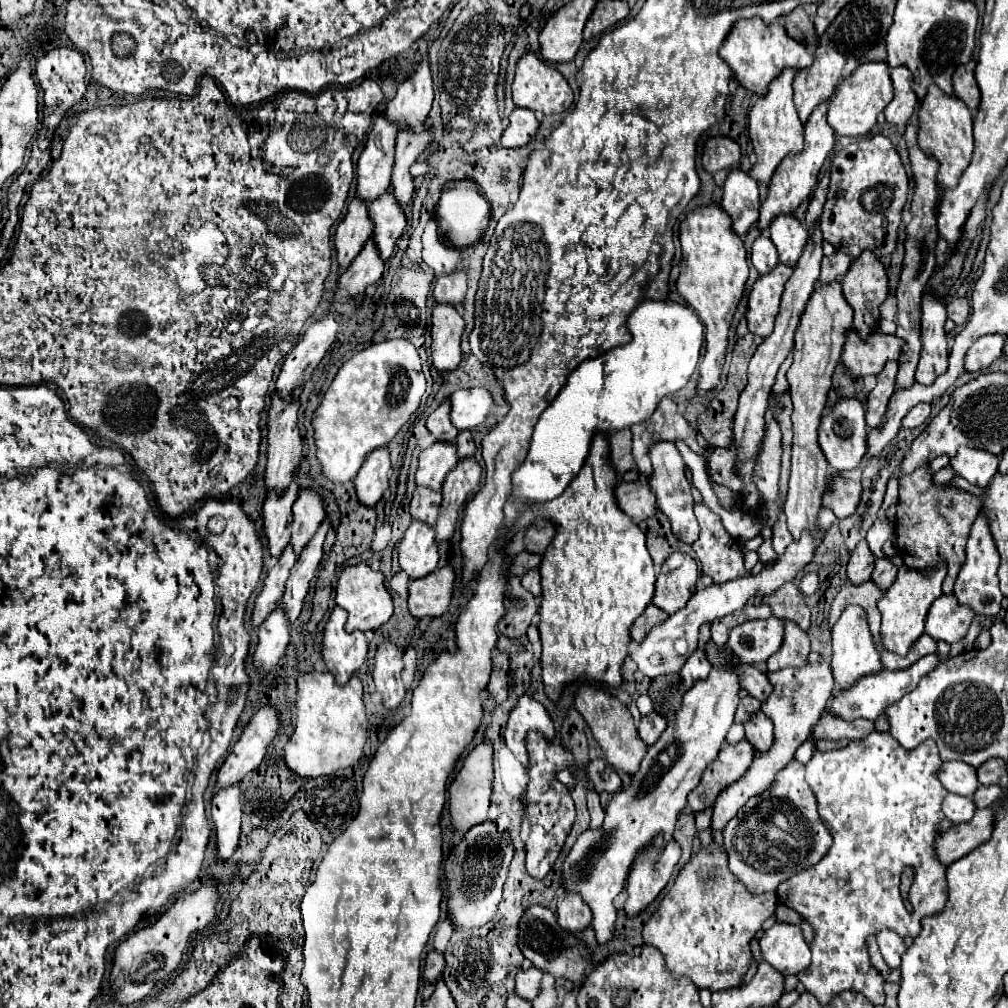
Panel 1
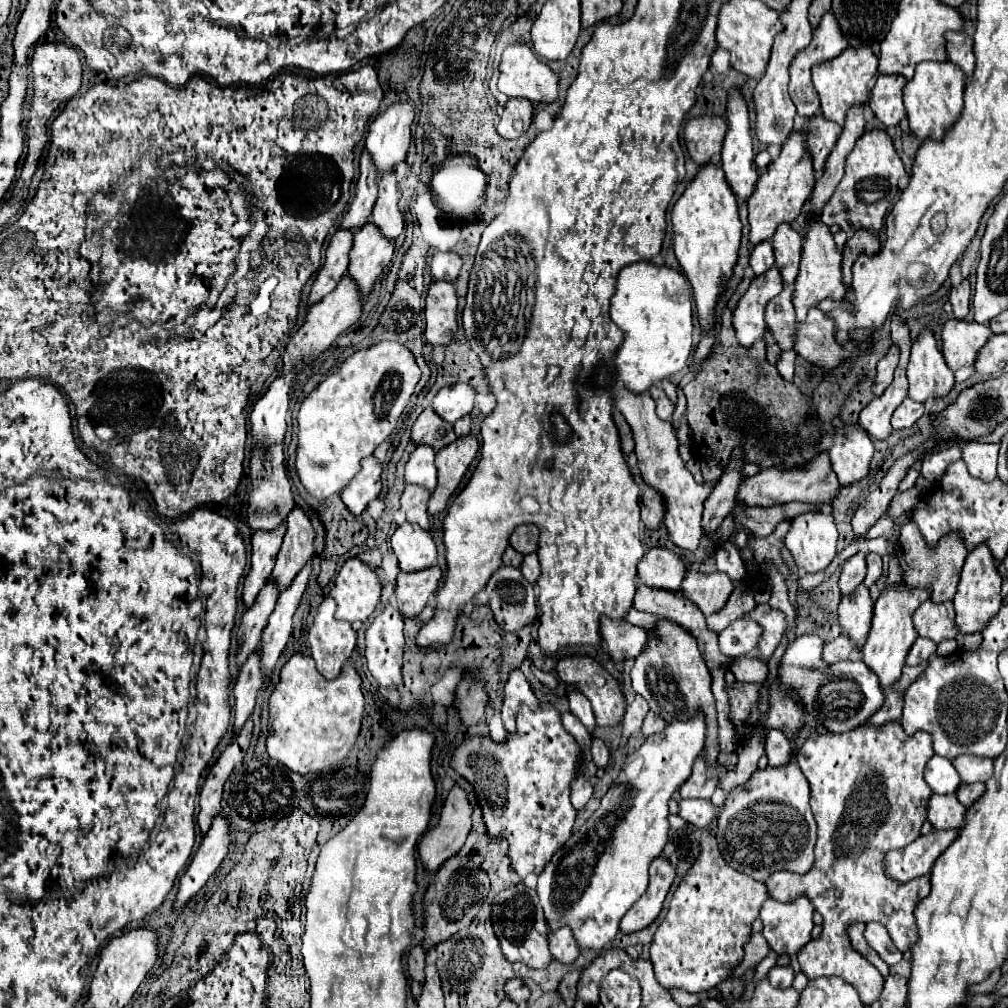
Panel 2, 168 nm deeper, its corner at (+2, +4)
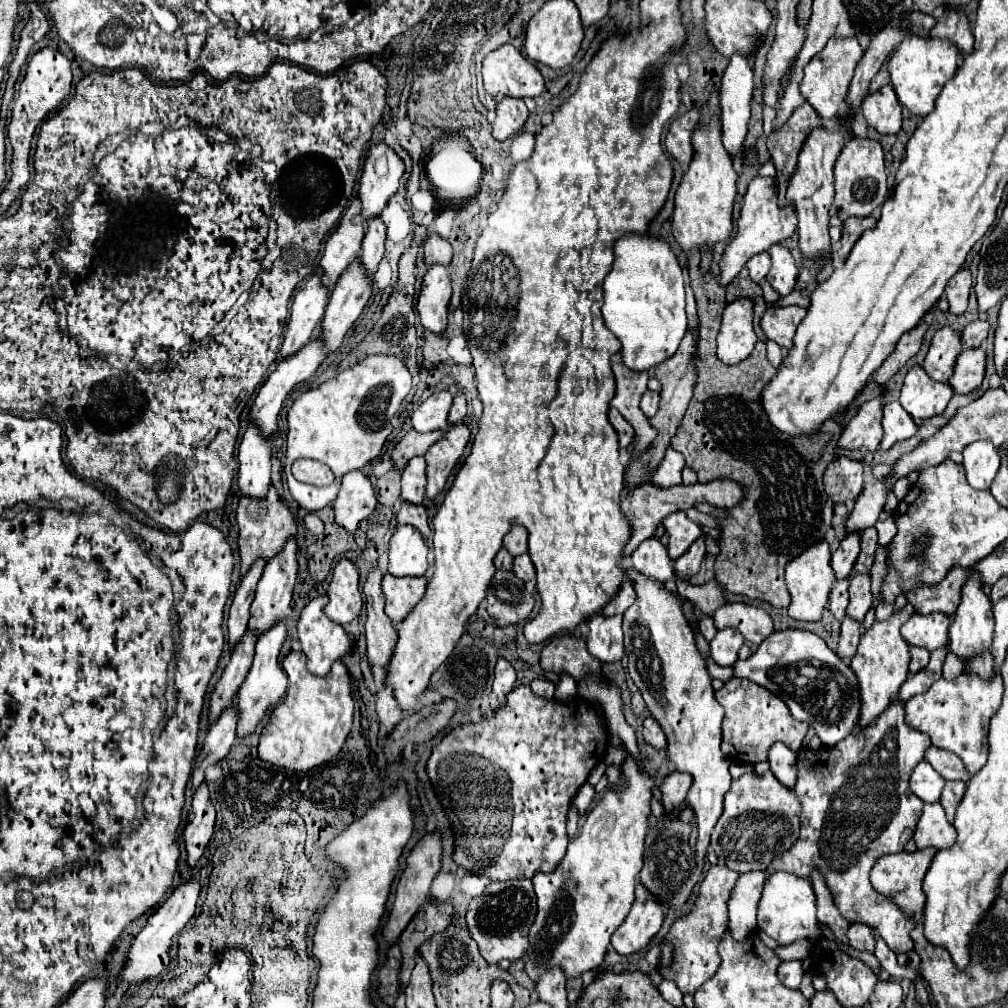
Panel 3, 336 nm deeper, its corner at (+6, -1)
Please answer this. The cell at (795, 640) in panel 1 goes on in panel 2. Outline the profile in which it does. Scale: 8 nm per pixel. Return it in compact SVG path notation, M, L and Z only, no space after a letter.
M757 605L753 611L749 611L745 615L745 619L755 621L763 629L757 647L761 651L761 657L769 659L773 655L775 647L779 645L785 629L787 629L785 615L773 607L769 607L769 605Z

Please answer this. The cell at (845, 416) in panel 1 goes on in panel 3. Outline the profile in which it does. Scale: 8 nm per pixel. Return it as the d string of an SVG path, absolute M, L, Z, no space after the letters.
M835 458L825 472L825 490L833 502L851 502L863 490L863 462Z

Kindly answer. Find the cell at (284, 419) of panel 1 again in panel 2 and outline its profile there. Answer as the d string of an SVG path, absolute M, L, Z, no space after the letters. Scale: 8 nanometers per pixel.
M273 445L273 449L257 447L253 451L249 467L251 467L251 471L249 471L251 491L249 491L247 523L251 527L251 533L255 533L259 529L265 529L265 531L277 529L295 507L293 493L291 493L291 483L287 479L285 465L283 465L283 445Z

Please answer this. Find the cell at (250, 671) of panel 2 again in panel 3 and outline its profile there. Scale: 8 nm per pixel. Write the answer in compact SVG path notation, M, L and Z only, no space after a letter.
M229 706L229 710L223 710L221 718L211 726L209 736L205 738L205 744L197 756L197 762L193 766L193 790L205 780L205 770L211 764L217 764L219 760L223 760L233 742L237 740L237 722L239 722L239 714L237 714L237 706Z

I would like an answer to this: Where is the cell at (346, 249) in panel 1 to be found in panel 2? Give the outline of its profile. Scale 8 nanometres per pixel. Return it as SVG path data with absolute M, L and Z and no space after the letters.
M337 231L327 247L325 253L325 263L319 271L319 275L315 277L309 297L307 297L307 307L313 303L319 303L325 295L329 295L337 283L341 281L341 277L345 275L347 263L349 263L349 245L353 245L353 233L341 233Z

